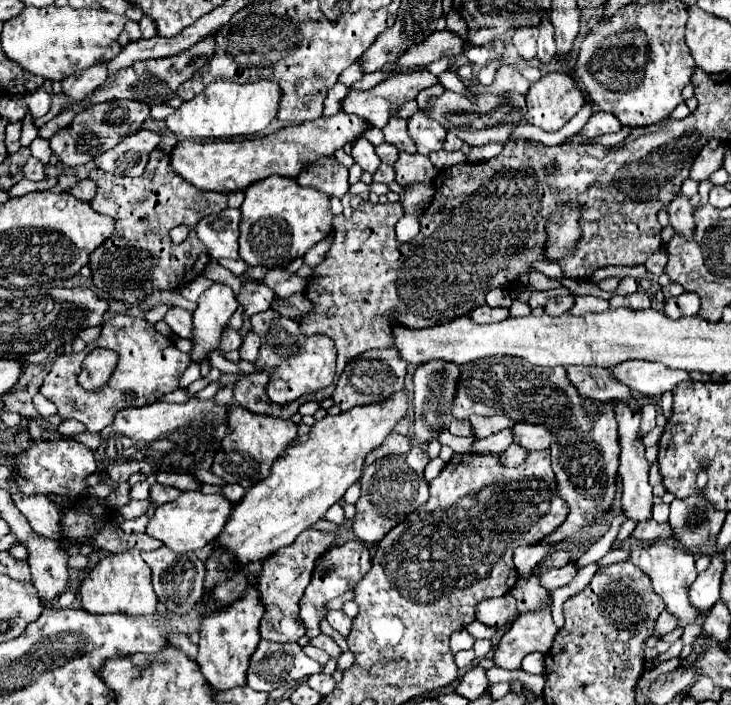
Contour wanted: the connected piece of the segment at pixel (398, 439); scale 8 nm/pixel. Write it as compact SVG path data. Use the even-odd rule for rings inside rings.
M391 432L389 438L381 446L377 446L373 452L367 454L365 464L373 464L377 458L383 458L387 454L403 454L403 452L409 450L409 446L411 446L411 442L409 442L407 436L401 436L401 434Z

